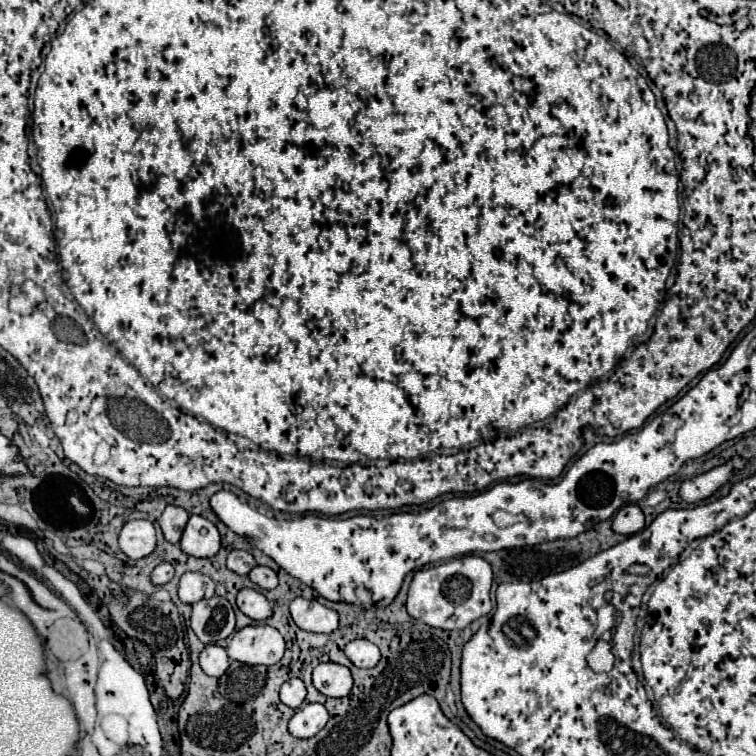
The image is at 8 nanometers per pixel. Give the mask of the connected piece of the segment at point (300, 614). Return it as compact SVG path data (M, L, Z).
M296 597L290 603L290 615L294 623L310 633L332 633L338 627L338 613L320 605L318 601L308 601Z

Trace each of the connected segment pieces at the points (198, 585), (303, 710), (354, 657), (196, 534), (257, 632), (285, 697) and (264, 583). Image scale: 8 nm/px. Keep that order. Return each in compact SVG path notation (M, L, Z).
M184 573L178 585L178 597L186 605L194 605L200 599L210 599L214 595L214 583L202 573Z
M308 703L296 711L296 715L290 719L290 733L298 739L314 737L318 731L324 729L328 723L328 711L322 703Z
M356 639L356 641L350 641L346 645L346 657L356 665L356 667L362 667L362 669L372 669L376 667L376 663L380 661L380 649L366 641L366 639Z
M192 515L182 533L180 547L186 555L192 555L192 557L212 557L216 555L216 551L220 551L222 547L220 541L222 539L214 523L210 523L200 515Z
M268 625L244 627L234 633L226 647L228 657L246 665L274 665L282 659L286 643L282 635Z
M290 679L290 681L286 681L284 685L282 685L282 689L280 689L280 699L282 699L282 703L284 705L288 705L288 707L300 707L302 705L302 701L306 699L306 687L304 687L304 683L300 681L300 679Z
M256 565L252 571L250 571L250 581L252 583L256 583L258 587L262 587L262 589L274 589L276 585L278 585L278 577L276 577L276 573L272 571L272 569L268 569L268 567L260 567L260 565Z

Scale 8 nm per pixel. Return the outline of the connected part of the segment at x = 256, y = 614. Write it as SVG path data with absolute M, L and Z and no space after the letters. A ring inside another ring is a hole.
M242 589L238 593L236 603L238 603L238 609L254 621L266 621L272 617L270 601L256 589Z

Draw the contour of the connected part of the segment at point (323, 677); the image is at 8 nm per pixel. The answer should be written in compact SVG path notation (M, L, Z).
M320 663L314 673L314 687L326 697L346 697L352 689L352 675L348 667L338 663Z

